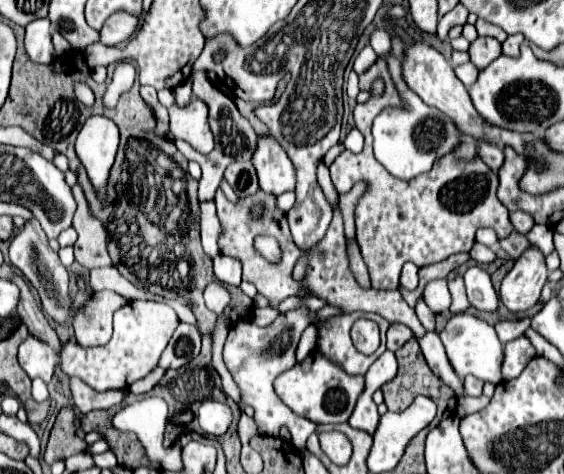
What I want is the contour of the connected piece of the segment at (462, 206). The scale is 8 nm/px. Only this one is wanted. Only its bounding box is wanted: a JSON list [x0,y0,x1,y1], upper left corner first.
[330,57,512,289]

